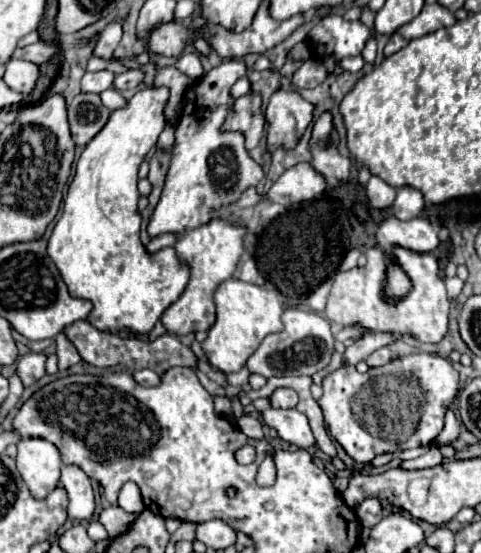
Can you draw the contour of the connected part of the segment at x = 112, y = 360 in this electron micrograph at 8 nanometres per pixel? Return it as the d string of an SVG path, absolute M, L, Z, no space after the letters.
M79 320L71 326L67 326L63 330L67 334L67 338L71 340L71 344L77 348L79 356L91 364L91 366L125 366L129 370L143 370L143 368L151 368L157 374L165 374L169 368L173 366L189 366L189 368L197 368L197 358L191 352L191 348L185 348L177 336L171 334L163 334L161 338L157 338L155 342L143 342L137 338L119 338L117 334L111 332L101 332L97 328L93 328L87 320Z

